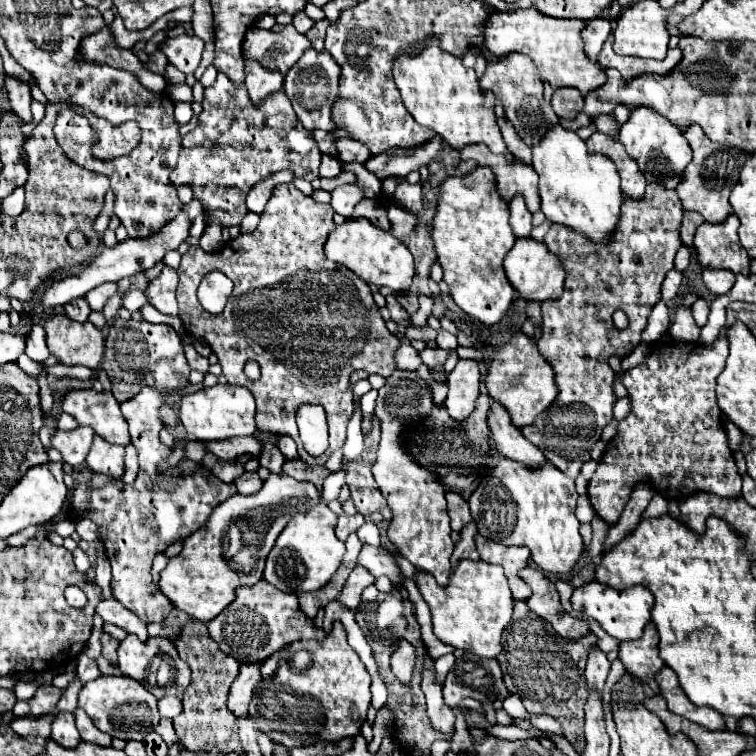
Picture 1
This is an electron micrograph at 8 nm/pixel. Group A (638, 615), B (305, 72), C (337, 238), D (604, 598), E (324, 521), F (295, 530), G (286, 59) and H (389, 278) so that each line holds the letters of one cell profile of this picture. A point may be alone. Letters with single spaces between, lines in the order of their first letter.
A D
B
C H
E F
G

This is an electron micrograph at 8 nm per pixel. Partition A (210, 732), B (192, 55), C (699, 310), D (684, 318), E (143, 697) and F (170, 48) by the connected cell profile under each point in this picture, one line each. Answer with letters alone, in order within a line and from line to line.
A
B F
C
D
E

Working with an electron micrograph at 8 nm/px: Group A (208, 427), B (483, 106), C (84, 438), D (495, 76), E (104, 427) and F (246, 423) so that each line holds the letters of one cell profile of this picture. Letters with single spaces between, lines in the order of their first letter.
A F
B
C
D
E

